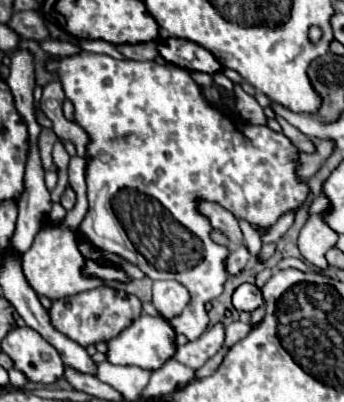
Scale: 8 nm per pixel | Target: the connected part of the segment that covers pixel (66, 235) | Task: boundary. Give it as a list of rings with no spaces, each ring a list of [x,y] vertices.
[[[73,155],[69,161],[69,183],[75,189],[77,201],[75,207],[67,212],[65,219],[61,225],[53,227],[53,229],[41,229],[31,245],[31,249],[27,253],[23,253],[21,257],[21,267],[23,267],[23,275],[27,279],[27,283],[35,289],[37,295],[49,297],[51,301],[57,299],[65,299],[89,289],[95,289],[99,285],[103,285],[103,281],[99,279],[89,279],[81,273],[83,267],[83,255],[77,247],[75,232],[79,230],[81,221],[88,211],[88,200],[86,194],[85,183],[85,165],[87,159],[85,157],[77,157]]]

